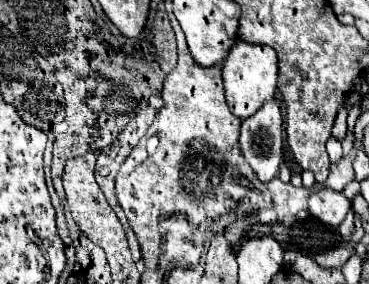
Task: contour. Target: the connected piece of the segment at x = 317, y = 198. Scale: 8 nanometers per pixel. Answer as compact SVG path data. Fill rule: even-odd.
M320 188L310 194L308 208L310 208L310 214L318 218L320 222L328 226L338 226L346 218L352 206L350 206L350 200L342 192Z

